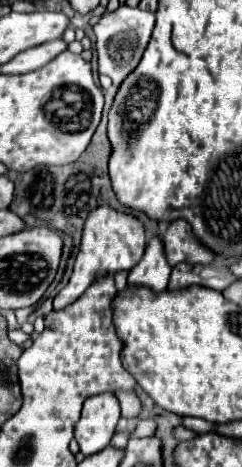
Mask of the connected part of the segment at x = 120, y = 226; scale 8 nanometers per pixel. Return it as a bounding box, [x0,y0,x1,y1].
[53,205,147,311]

